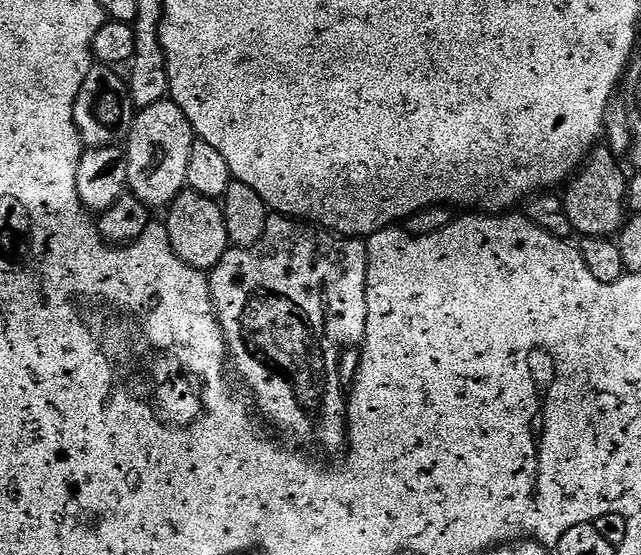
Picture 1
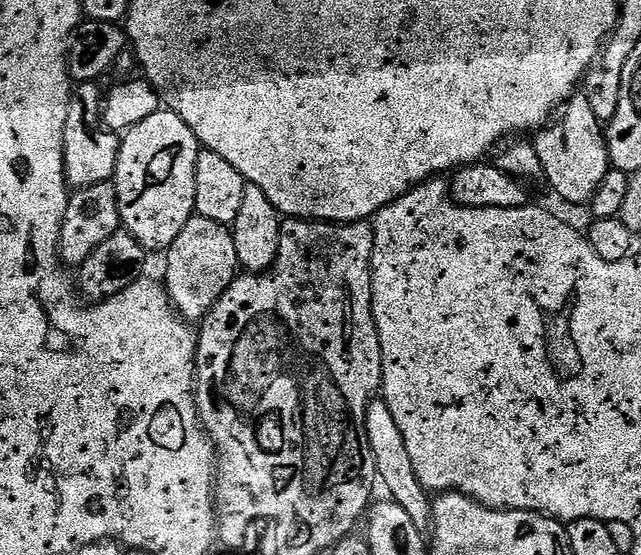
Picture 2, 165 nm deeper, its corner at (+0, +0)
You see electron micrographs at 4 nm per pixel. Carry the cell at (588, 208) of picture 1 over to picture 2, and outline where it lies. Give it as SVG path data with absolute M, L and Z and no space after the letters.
M575 93L562 108L564 114L535 133L534 143L547 187L552 187L568 204L587 205L594 198L602 178L611 168L607 133L590 107L588 96Z

